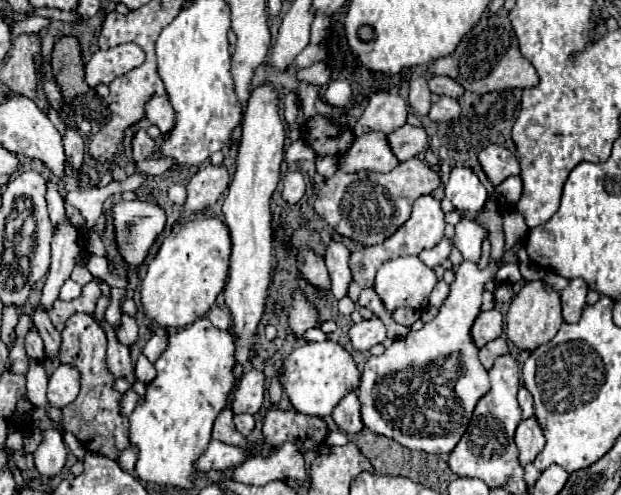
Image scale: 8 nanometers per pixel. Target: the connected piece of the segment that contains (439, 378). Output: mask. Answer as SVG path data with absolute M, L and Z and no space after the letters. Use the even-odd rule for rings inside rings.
M492 258L482 270L472 262L462 262L456 270L456 280L450 284L450 296L442 304L438 316L432 322L424 324L422 330L394 340L394 344L386 348L382 356L372 356L366 362L358 386L358 400L362 404L362 422L368 430L392 438L410 450L422 450L428 454L450 454L454 450L454 444L458 444L458 440L466 432L476 402L490 388L488 372L478 362L478 348L470 340L470 328L480 314L484 284L496 276L496 270L498 262ZM450 358L456 358L456 368L446 368L446 362Z

